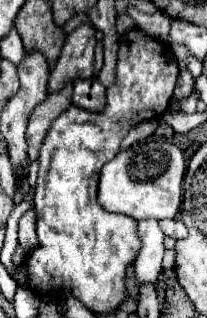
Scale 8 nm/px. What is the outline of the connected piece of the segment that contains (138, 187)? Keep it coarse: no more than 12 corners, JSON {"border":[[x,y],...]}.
{"border":[[143,140],[101,168],[107,212],[175,218],[185,158]]}

